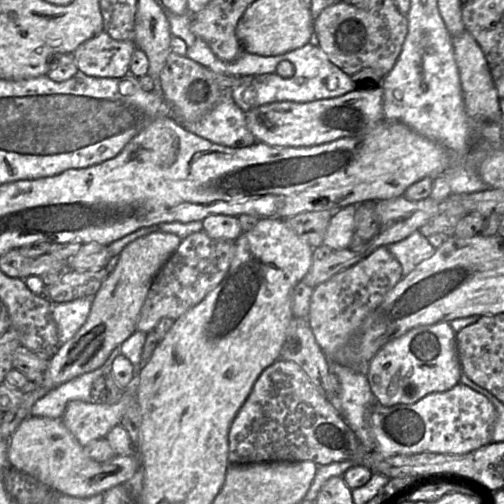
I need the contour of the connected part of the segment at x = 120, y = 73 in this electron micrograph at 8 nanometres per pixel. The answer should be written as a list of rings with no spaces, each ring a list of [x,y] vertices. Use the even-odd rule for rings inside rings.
[[[105,31],[80,44],[73,52],[79,71],[91,77],[120,78],[128,74],[131,57],[136,50],[134,41],[115,40]]]

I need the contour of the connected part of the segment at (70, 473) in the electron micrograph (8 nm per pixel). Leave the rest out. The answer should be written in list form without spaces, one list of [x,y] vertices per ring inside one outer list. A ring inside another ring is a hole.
[[[32,415],[25,418],[9,437],[7,456],[17,470],[33,476],[58,493],[79,498],[103,494],[114,486],[123,485],[140,465],[135,453],[117,455],[104,462],[94,461],[86,456],[84,447],[61,419]]]

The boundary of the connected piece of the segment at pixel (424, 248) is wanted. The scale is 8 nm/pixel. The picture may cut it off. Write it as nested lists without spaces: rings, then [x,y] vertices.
[[[419,230],[397,243],[388,245],[387,248],[400,263],[403,277],[411,273],[418,264],[430,258],[435,252],[435,248]]]

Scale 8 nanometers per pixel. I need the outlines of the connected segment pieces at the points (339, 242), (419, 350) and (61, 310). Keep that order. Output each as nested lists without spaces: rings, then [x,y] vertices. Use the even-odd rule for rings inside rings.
[[[349,205],[334,211],[323,245],[333,250],[348,249],[355,234],[355,215],[358,205]]]
[[[448,322],[416,327],[380,348],[365,368],[372,394],[382,406],[413,404],[434,392],[444,392],[460,383],[461,365],[456,333]]]
[[[86,296],[68,302],[56,303],[53,318],[57,325],[60,344],[72,339],[86,322],[95,296]]]

